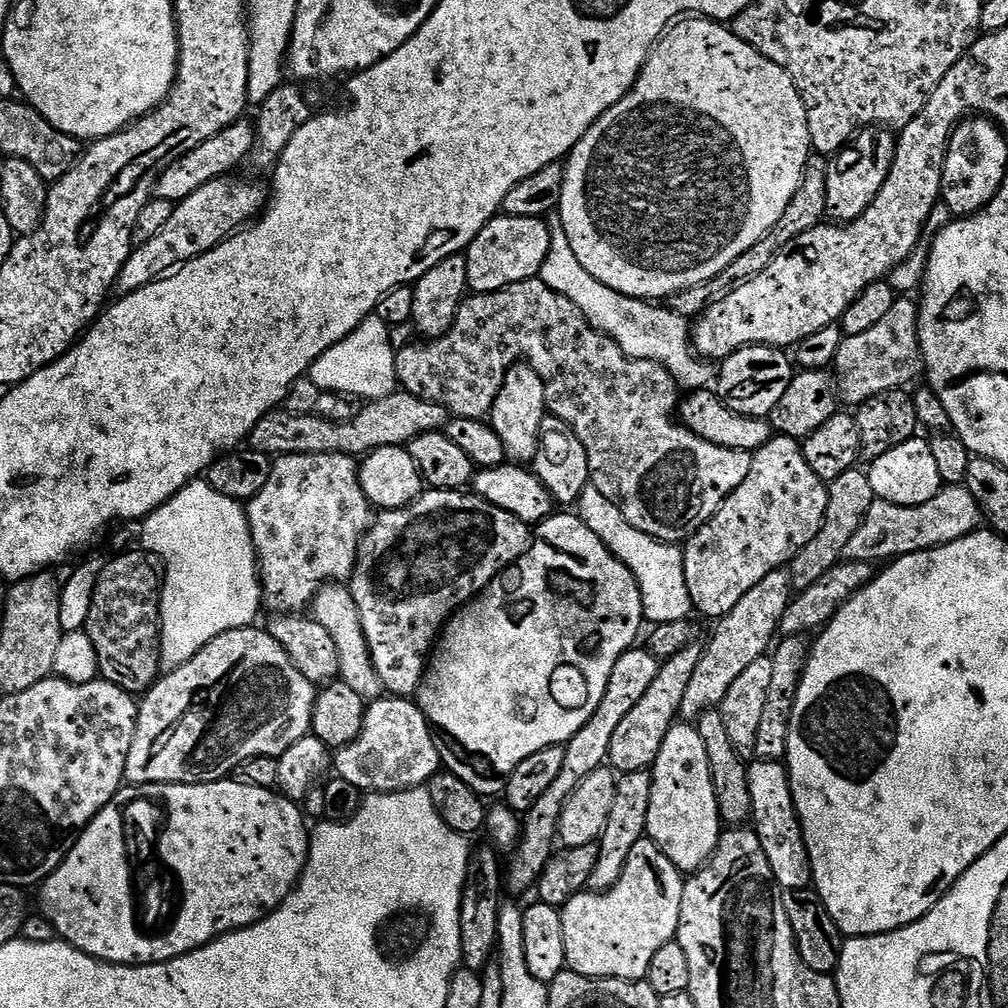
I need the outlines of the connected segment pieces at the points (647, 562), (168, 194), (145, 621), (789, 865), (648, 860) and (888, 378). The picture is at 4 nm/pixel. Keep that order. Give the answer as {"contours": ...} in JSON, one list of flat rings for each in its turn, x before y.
{"contours":[[[591,486,585,488,578,501,578,515,598,538,632,571,642,594,644,619,655,626,662,622,687,621,688,612,693,611,692,599,686,586,686,570,684,569,684,549,672,542,656,540,650,534,630,526,610,498,602,494,602,490]],[[244,118,237,120,214,138,202,142,197,148,182,154,182,158,178,158,173,164,166,166,166,170,156,179,155,199,179,202,190,198,190,194,194,194,194,190,206,186,206,182,235,173,236,167,243,160,245,163,249,159,252,148,256,144,256,129,249,121,248,124,246,121,247,119]],[[137,550,137,552,124,552,121,556,116,556,111,561,105,563,104,569,101,571,100,577,97,580,97,585,94,586,93,601,90,602,90,612,88,621,85,622,83,631,88,633,90,642,94,642,94,650,98,654,98,666,100,667,100,676,108,680,114,686,118,686,122,690,133,694,143,694,156,683,162,672,160,662,160,593,162,591,162,565,160,557,155,556,153,552,145,552]],[[753,759,748,764,748,777,750,778,750,802,752,803,751,823,762,842,762,850,766,850,766,859,770,861,770,870,774,870,774,878,777,884,784,890,809,887,812,884,812,863,808,857,804,831,794,806,787,767,778,760]],[[647,838,640,840,638,846,634,846,634,850,630,850,630,858,626,858,626,866,622,870,622,878,618,878,618,882,616,882,612,888,609,888,607,892,594,892,591,890,580,892,574,898,570,898,570,902,566,902,564,907,560,909,560,917,562,918,562,938,566,941,565,965,580,976,595,976,597,980,645,979,650,970,650,961,654,958,654,954,658,954,658,950,662,950,662,946,671,944,676,940,676,931,680,925,684,881,685,877,676,869,674,862,670,862,670,858,666,858,666,854,662,854,662,850,657,844]],[[898,298,883,318,862,334,845,336,834,361,834,379,838,396,851,406,865,404,886,390,894,390,921,375,922,357,918,336,920,305,912,298]]]}

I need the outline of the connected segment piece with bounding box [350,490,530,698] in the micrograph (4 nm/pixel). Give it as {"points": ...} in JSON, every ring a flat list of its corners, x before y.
{"points":[[428,490,413,504,381,511,360,545,356,569,350,577,352,597,362,618,378,678,393,697,412,698,419,693,429,657,453,612,475,600,495,576,517,563,528,550,529,525,482,497,468,494,464,490]]}

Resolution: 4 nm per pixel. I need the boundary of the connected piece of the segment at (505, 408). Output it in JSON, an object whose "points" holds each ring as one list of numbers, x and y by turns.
{"points":[[517,362,504,373,504,381,498,390,498,398,494,398,494,406,490,413,492,429,502,438,505,453,513,461,531,462,536,459,540,450,540,432,544,428,546,415,546,394,544,393,544,379,526,362]]}

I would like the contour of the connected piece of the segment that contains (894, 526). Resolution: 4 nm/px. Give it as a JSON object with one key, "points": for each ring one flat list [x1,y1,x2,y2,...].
{"points":[[944,486,930,502,919,504,918,506,898,506,885,500,876,499,870,506,862,526,858,526,858,534,850,538,850,546,846,546,845,557,849,560,866,562,872,564,876,560,891,562,902,556,909,556,915,552,924,552,927,548,940,548,943,544,954,542,958,538,966,538,970,533,977,531,982,524,982,513,980,503,970,494,966,486]]}

